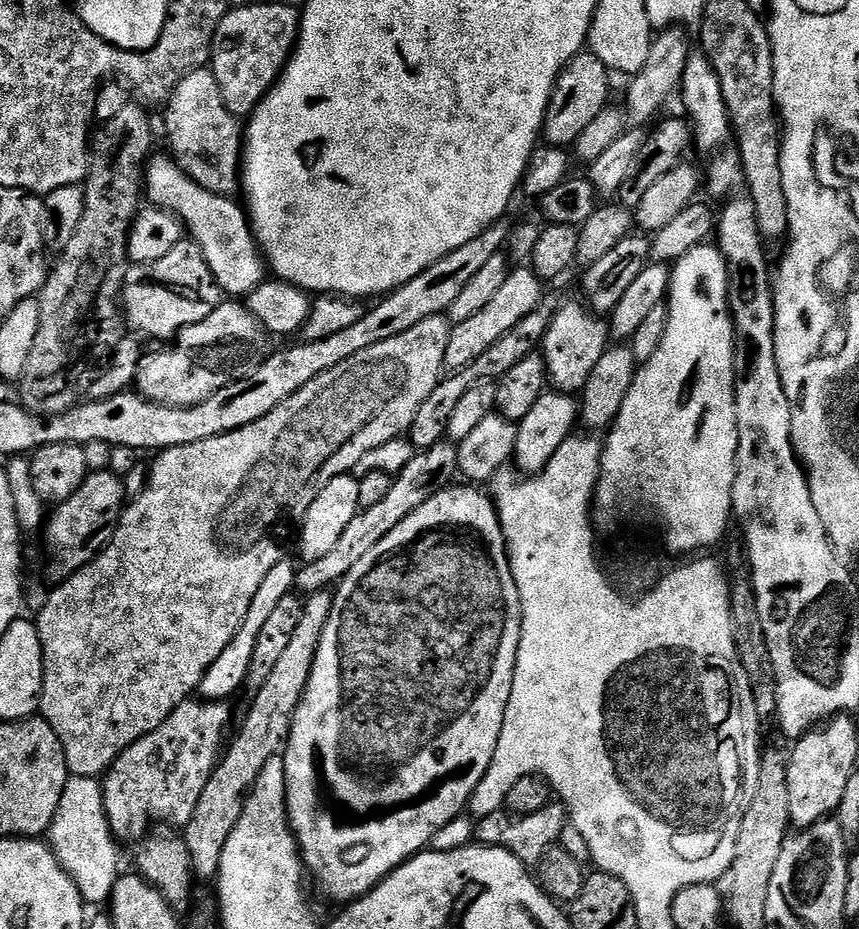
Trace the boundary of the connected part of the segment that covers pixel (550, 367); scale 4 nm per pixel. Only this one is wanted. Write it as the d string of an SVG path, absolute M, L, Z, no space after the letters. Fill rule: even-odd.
M583 303L580 304L564 304L560 309L557 307L542 341L542 361L547 379L553 389L565 394L575 393L586 386L590 370L594 370L598 358L602 358L610 340L607 323Z

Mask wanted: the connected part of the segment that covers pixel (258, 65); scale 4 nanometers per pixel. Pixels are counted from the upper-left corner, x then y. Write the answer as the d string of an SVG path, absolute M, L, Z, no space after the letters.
M244 4L241 8L233 7L217 22L212 32L210 67L218 83L236 82L237 117L255 112L288 64L299 35L300 12L288 4Z

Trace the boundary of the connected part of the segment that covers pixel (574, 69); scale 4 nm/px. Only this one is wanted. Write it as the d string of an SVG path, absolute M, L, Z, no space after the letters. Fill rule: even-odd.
M581 50L560 72L556 85L552 87L548 109L544 115L542 140L545 145L567 149L575 145L578 134L594 122L594 118L609 107L608 77L610 72L589 50Z

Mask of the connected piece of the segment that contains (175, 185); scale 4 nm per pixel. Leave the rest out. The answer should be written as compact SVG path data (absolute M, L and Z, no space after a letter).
M153 155L147 161L146 167L142 172L142 188L146 193L146 200L151 207L163 208L165 212L171 214L182 225L183 231L190 235L191 243L195 244L196 249L202 254L202 258L216 284L220 287L221 293L228 298L240 296L247 298L248 295L259 284L265 283L266 264L262 259L262 253L256 246L256 239L250 231L249 223L246 221L245 211L235 204L235 199L227 196L218 196L213 192L195 184L183 170L176 165L171 155L164 156Z

